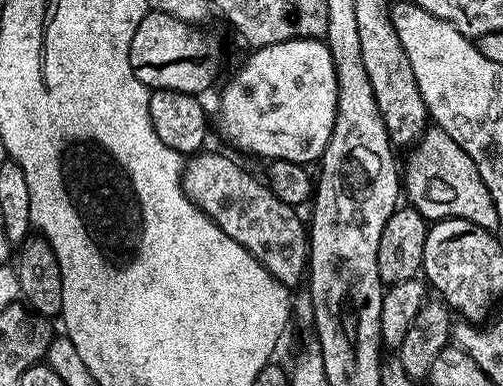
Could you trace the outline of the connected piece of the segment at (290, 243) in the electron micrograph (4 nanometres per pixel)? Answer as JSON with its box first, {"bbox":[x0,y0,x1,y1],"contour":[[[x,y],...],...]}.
{"bbox":[182,149,310,288],"contour":[[[203,149],[185,160],[182,191],[232,241],[244,245],[272,277],[285,287],[297,288],[307,274],[310,257],[308,227],[303,216],[301,219],[293,206],[282,203],[261,178],[249,175],[236,160],[210,150]]]}

